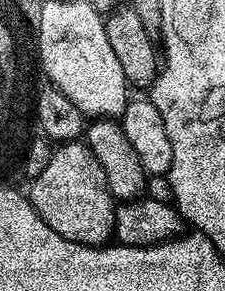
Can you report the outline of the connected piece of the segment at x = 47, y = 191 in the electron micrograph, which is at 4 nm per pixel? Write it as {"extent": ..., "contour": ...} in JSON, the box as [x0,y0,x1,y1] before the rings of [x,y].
{"extent":[29,139,116,246],"contour":[[[81,139],[62,142],[51,151],[44,170],[29,181],[30,205],[44,218],[56,234],[77,244],[102,246],[114,234],[114,210],[116,201],[108,190],[104,178],[104,166],[96,162],[96,154]]]}

